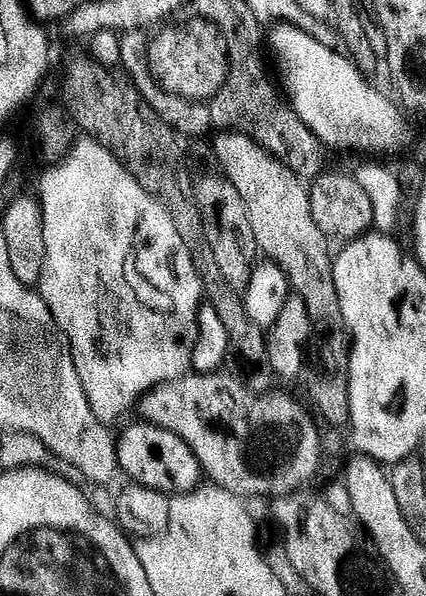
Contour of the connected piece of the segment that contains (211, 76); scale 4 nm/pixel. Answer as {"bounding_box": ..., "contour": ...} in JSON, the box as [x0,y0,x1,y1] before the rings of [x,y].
{"bounding_box":[147,18,230,102],"contour":[[[202,18],[176,22],[176,25],[164,29],[155,39],[147,45],[147,58],[149,70],[154,81],[164,88],[170,95],[180,96],[190,102],[205,102],[214,98],[227,80],[227,72],[230,70],[230,59],[227,52],[227,42],[219,29]]]}

